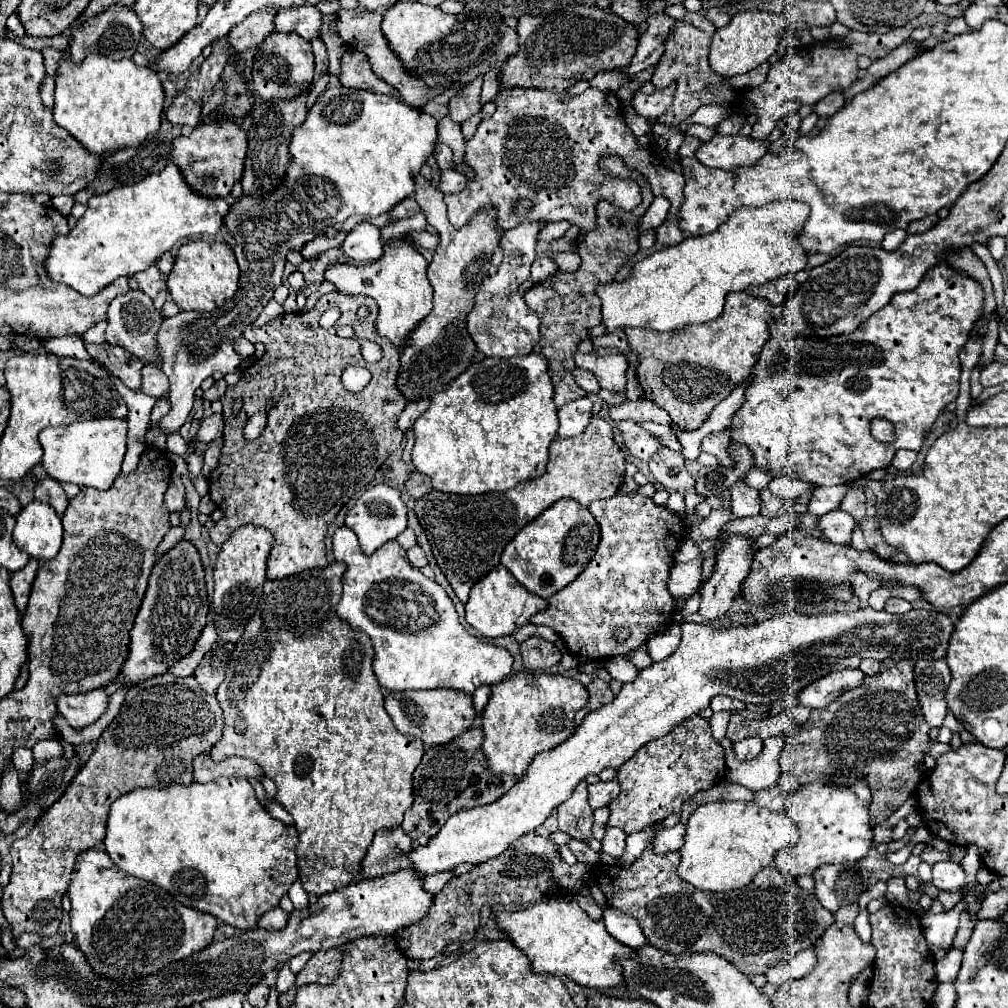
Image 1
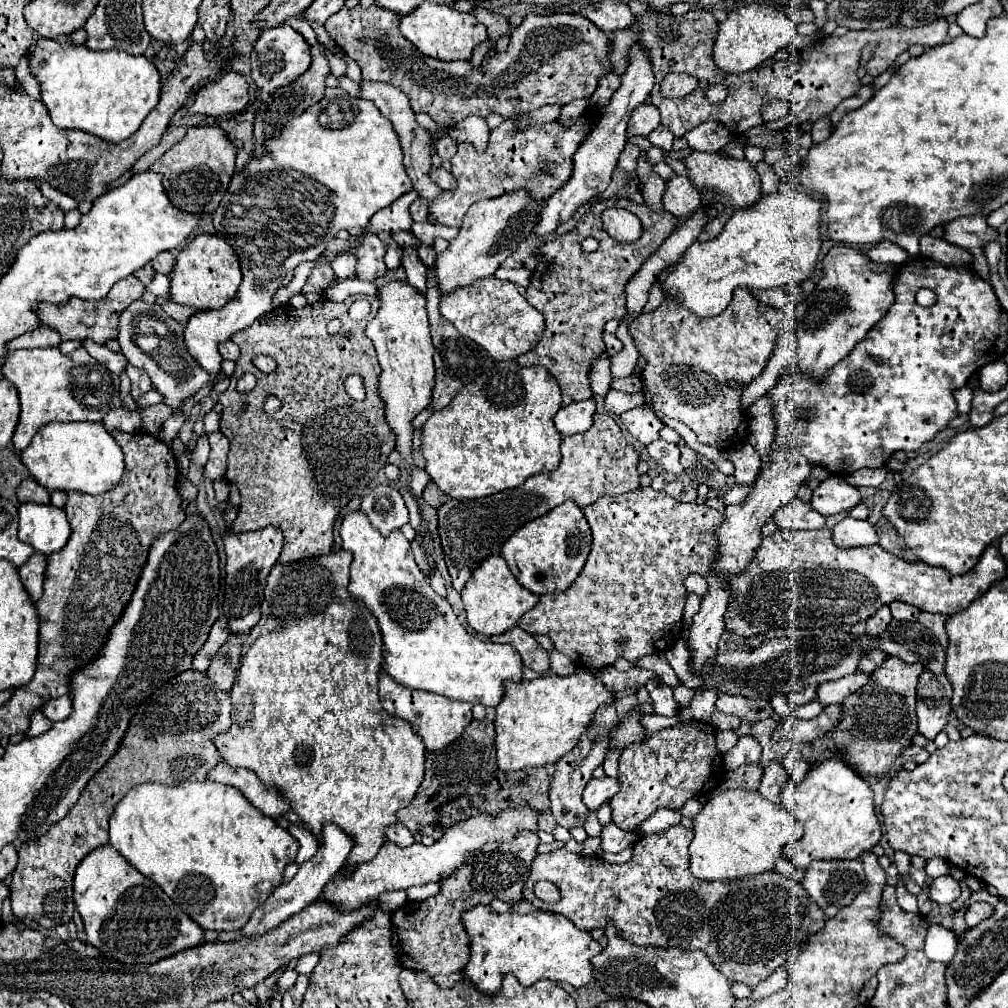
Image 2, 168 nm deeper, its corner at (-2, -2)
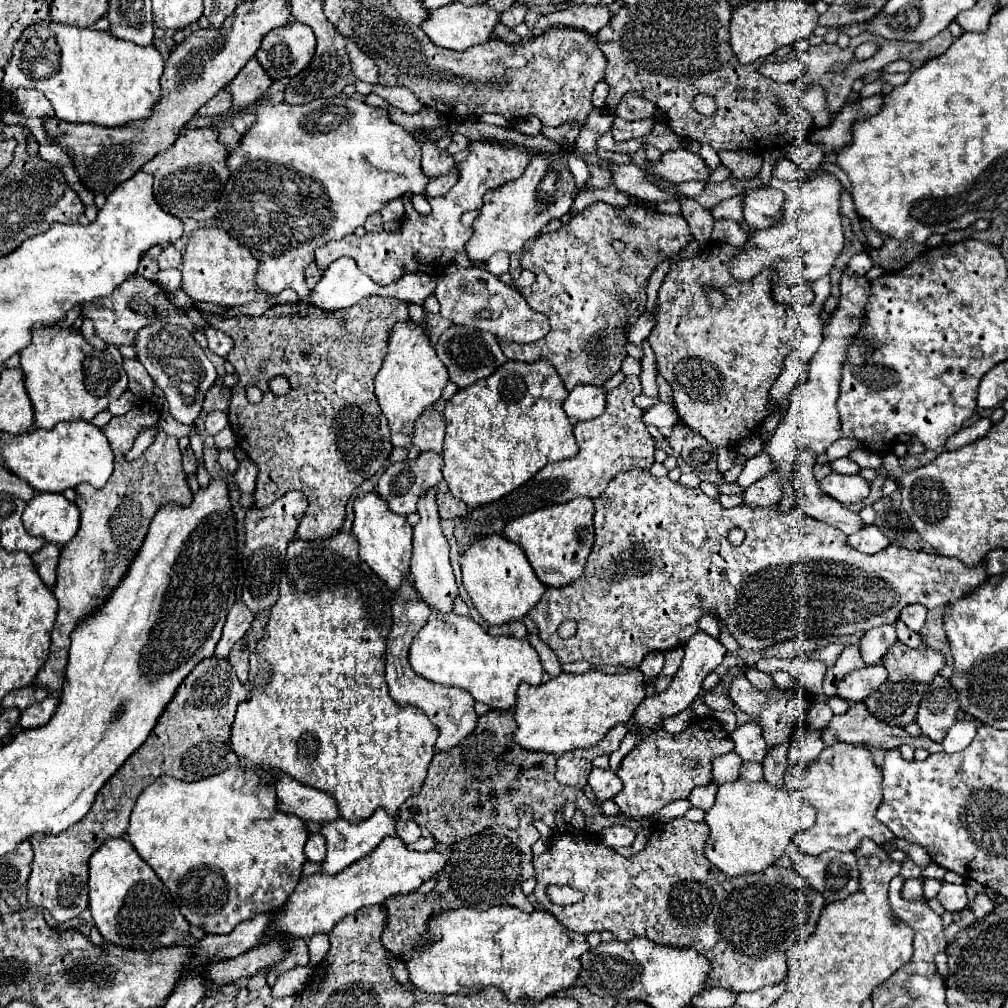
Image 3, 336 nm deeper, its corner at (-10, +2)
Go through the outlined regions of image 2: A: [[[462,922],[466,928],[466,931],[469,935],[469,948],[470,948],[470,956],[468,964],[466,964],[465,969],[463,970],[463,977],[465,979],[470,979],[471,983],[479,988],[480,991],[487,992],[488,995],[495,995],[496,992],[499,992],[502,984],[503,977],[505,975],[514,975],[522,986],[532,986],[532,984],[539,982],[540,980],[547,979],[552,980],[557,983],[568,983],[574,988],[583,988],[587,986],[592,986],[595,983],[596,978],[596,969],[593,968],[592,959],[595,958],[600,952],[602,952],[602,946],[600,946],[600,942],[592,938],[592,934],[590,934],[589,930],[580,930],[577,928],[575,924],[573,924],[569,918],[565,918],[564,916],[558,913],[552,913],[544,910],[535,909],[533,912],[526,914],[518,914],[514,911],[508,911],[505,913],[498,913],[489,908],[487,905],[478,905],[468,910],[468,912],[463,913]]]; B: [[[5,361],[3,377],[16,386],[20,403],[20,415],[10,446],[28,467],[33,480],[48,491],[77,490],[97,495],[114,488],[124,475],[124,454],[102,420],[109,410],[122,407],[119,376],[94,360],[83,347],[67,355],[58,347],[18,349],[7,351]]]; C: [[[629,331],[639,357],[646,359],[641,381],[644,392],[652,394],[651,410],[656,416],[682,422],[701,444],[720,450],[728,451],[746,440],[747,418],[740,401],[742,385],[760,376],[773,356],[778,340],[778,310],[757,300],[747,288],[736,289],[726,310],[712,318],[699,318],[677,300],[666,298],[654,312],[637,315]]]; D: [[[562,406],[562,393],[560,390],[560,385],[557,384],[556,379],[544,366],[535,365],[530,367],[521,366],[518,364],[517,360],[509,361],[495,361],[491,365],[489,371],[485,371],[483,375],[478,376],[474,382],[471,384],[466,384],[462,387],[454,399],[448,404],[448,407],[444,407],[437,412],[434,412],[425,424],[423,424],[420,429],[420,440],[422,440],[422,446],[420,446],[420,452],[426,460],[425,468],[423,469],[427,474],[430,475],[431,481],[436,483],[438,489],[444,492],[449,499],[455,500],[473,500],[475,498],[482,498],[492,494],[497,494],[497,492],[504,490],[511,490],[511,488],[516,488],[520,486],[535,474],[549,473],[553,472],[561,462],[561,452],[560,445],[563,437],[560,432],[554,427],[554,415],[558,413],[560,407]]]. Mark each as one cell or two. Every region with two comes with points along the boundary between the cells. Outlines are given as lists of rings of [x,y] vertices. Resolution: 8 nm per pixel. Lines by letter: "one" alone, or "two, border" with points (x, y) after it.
A: one
B: two, border (101, 421), (49, 421), (35, 432), (31, 441), (19, 455)
C: one
D: one

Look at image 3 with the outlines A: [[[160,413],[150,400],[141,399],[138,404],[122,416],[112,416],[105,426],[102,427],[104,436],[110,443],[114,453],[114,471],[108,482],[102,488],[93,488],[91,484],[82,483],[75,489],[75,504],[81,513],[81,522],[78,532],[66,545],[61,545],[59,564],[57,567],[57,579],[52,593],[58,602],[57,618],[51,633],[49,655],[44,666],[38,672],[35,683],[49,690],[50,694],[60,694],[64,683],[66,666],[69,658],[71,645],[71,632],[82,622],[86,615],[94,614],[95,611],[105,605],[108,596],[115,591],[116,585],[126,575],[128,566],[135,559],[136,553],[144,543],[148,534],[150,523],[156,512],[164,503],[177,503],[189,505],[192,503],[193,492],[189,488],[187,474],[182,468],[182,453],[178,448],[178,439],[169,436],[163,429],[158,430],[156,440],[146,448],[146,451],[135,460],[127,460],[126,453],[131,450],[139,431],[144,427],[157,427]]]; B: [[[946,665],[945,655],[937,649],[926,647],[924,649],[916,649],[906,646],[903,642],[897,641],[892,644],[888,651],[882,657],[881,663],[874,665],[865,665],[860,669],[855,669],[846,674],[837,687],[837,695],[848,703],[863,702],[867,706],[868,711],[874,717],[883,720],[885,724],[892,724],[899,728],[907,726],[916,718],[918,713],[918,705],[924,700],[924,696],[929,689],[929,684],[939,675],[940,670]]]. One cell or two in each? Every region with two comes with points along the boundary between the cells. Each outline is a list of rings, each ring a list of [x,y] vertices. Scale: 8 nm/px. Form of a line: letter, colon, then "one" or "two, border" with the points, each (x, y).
A: one
B: two, border (882, 662), (887, 672), (887, 677), (875, 691), (863, 700)

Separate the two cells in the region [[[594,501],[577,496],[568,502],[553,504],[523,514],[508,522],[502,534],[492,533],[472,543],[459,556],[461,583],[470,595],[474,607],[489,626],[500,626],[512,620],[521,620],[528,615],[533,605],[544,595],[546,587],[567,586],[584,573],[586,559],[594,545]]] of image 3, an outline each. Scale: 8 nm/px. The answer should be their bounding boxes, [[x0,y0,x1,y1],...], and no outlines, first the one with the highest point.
[[502,496,594,586],[459,533,544,626]]

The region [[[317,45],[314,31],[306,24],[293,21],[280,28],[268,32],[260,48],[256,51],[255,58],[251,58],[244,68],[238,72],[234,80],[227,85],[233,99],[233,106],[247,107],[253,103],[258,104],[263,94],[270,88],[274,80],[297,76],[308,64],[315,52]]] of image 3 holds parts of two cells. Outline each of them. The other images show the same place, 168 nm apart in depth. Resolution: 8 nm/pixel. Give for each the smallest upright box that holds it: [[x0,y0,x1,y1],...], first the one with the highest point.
[[255,21,317,80],[227,58,273,107]]

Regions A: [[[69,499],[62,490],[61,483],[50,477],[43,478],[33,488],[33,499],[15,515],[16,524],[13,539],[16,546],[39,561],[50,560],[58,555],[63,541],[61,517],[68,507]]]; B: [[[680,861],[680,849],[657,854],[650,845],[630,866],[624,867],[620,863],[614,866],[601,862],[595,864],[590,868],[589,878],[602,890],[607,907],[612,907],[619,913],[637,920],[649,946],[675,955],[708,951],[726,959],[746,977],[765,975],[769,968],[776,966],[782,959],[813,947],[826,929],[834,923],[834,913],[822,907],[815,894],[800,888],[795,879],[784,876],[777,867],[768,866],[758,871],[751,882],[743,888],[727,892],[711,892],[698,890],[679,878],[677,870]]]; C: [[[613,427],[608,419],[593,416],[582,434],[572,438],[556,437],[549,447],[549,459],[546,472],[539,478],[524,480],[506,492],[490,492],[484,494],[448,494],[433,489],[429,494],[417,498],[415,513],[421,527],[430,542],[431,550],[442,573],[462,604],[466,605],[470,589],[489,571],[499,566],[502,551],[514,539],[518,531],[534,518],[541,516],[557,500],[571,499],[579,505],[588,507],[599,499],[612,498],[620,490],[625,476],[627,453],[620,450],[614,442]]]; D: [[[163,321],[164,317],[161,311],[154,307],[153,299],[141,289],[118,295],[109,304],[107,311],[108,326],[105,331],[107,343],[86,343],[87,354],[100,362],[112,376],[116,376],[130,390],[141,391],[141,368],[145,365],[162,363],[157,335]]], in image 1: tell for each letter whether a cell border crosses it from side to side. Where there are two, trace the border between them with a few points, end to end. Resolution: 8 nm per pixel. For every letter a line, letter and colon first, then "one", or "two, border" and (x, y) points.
A: two, border (33, 499), (46, 502), (60, 517)
B: one
C: one
D: two, border (106, 343), (119, 345), (127, 349), (145, 364)

